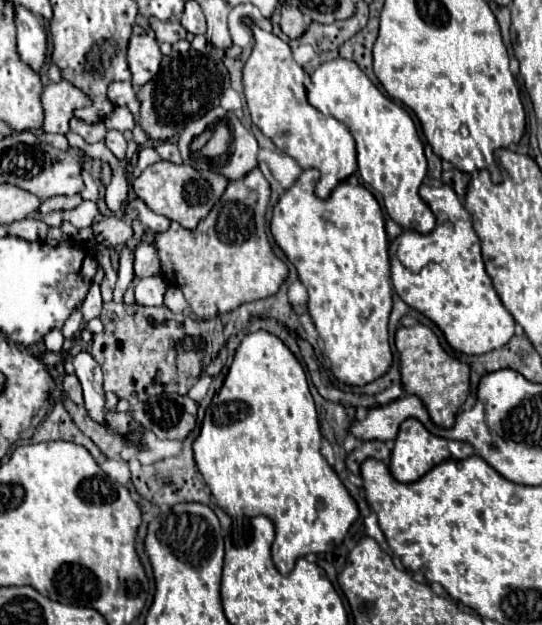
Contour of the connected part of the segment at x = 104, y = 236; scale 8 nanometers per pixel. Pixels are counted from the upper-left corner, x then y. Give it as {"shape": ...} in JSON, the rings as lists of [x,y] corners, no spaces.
{"shape":[[[117,215],[105,217],[103,221],[95,223],[95,225],[93,225],[93,231],[95,231],[97,243],[107,245],[107,247],[125,245],[127,239],[133,235],[131,223],[129,223],[129,221],[123,221],[123,219],[117,217]]]}

